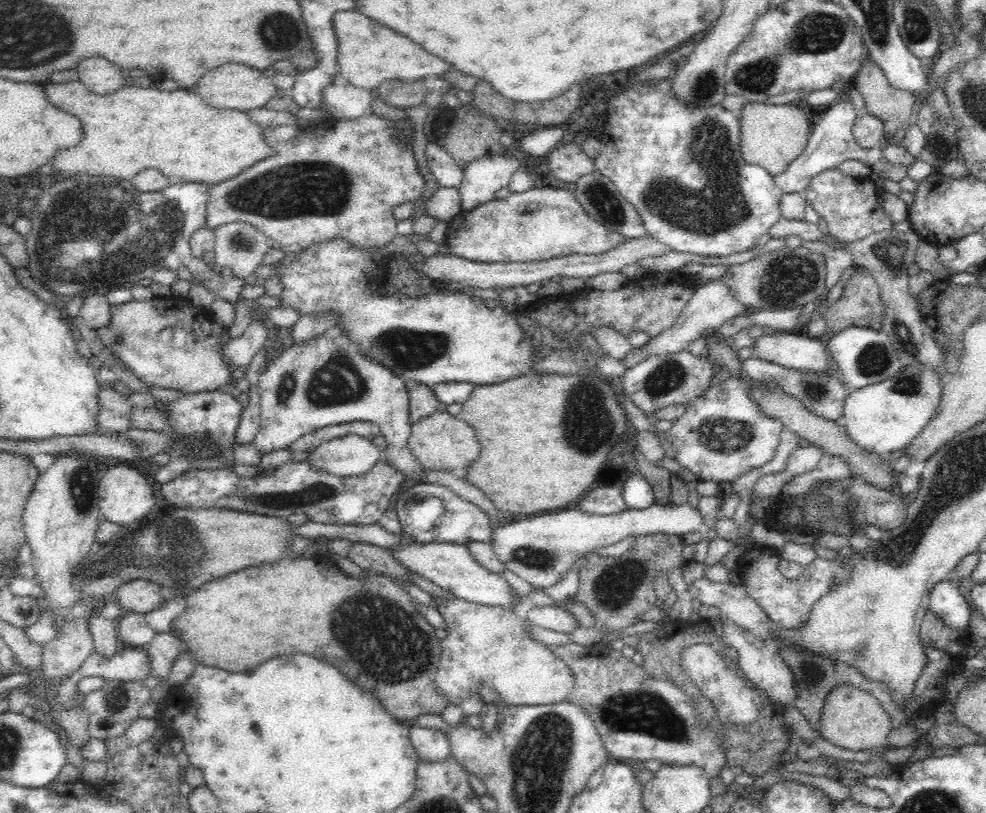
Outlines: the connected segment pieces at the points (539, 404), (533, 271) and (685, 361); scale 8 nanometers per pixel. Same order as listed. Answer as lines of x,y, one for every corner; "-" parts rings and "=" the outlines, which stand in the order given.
532,372
532,374
525,377
514,377
498,384
478,386
471,393
469,400
462,407
462,411
455,418
466,422
475,431
476,439
478,439
478,443
481,446
480,458
468,468
466,480
470,484
477,486
502,512
527,514
529,516
534,514
534,512
540,512
540,510
552,511
550,508
558,510
565,508
570,502
578,502
588,490
594,488
606,476
604,468
608,458
610,458
612,447
620,444
620,442
626,442
630,438
635,438
635,432
632,432
627,413
622,404
620,404
616,392
610,387
610,383
605,379
605,376
594,372
580,373
578,375
=
648,234
642,238
622,238
612,250
600,254
573,254
530,263
479,263
456,255
442,255
440,253
431,257
420,258
417,262
421,263
421,272
425,272
428,277
435,281
461,282
466,286
472,286
472,288
502,290
508,287
527,286
550,279
559,280
563,277
585,280
587,277
602,273
618,272
627,264
634,264
648,257
659,257
670,251
674,250
=
684,349
664,356
645,358
636,366
629,367
621,379
625,395
650,419
652,414
656,414
662,408
680,405
703,395
710,386
716,370
716,365
707,355
696,357
689,349

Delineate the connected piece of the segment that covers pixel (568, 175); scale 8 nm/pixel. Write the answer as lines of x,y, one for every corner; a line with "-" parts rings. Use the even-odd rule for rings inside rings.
574,142
554,147
548,154
548,168
558,180
569,184
596,171
594,159

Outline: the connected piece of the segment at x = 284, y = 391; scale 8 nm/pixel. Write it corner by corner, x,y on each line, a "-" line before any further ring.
323,335
301,345
282,349
270,366
261,370
259,382
261,407
260,432
253,444
262,454
289,447
308,432
348,422
368,422
379,427
387,441
383,452
385,464
406,478
425,482
428,470
408,448
411,436
409,395
405,381
380,363
360,355
356,343
346,335
326,338

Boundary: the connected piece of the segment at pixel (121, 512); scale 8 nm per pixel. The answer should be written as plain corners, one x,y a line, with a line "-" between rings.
122,462
106,470
99,484
101,518
128,524
146,518
154,510
154,492
148,480

